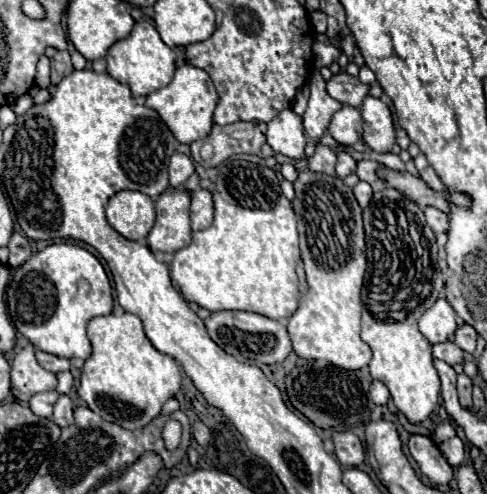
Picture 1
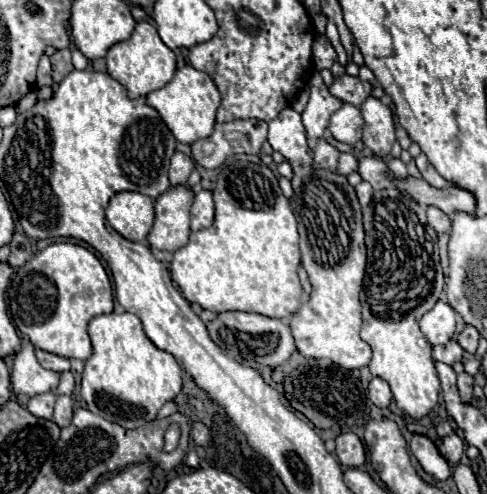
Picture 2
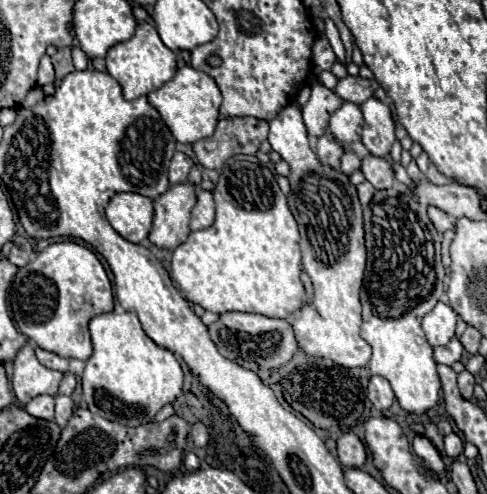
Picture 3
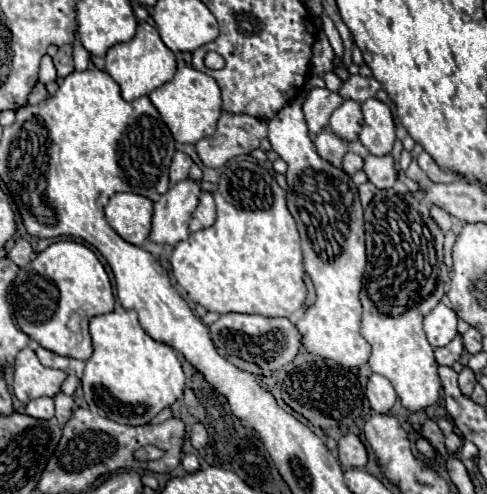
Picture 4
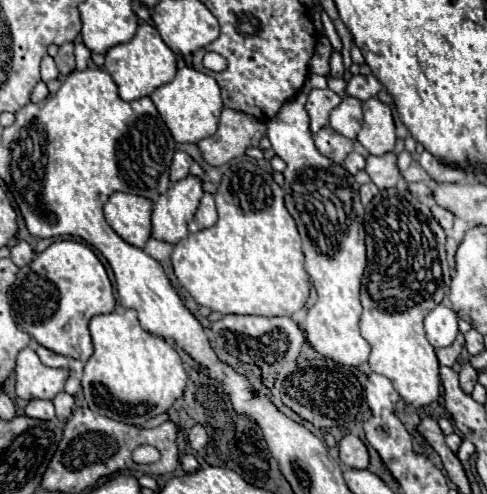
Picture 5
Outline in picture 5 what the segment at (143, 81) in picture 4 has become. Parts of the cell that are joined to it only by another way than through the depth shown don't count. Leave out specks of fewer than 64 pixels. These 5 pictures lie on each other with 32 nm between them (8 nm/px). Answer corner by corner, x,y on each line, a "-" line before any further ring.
140,24
136,36
130,42
118,44
106,52
104,70
110,72
112,80
118,86
118,94
122,100
132,102
144,96
150,96
158,86
168,84
176,74
176,56
166,46
158,30
150,24

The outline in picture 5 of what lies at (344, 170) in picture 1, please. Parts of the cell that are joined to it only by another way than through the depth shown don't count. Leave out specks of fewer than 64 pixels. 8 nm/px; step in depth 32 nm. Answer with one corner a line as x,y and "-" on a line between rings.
350,152
348,154
348,158
344,160
344,168
354,176
354,174
358,174
360,170
364,170
364,156
362,154
358,154
358,152

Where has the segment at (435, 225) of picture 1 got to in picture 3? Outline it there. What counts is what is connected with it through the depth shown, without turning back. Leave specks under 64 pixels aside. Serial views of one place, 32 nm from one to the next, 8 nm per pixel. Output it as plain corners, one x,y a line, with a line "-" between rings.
430,206
430,208
428,208
428,216
430,216
430,220
434,222
434,226
436,226
440,232
446,232
446,230
452,228
452,218
450,218
444,210
440,210
440,208

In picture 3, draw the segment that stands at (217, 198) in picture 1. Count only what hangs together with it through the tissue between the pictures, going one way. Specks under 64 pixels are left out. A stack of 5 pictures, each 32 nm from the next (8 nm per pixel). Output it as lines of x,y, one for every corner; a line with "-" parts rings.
230,160
222,166
212,194
216,202
216,222
210,228
192,232
172,254
172,278
186,294
186,300
216,314
254,312
270,318
288,318
300,310
306,294
300,280
300,234
274,174
266,166
248,160

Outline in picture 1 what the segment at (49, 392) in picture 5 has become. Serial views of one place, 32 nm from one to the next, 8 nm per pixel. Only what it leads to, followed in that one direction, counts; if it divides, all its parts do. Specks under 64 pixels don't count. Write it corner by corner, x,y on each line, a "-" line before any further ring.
26,344
18,350
12,362
12,394
18,402
28,402
38,392
56,390
58,378
54,372
40,368
32,344

